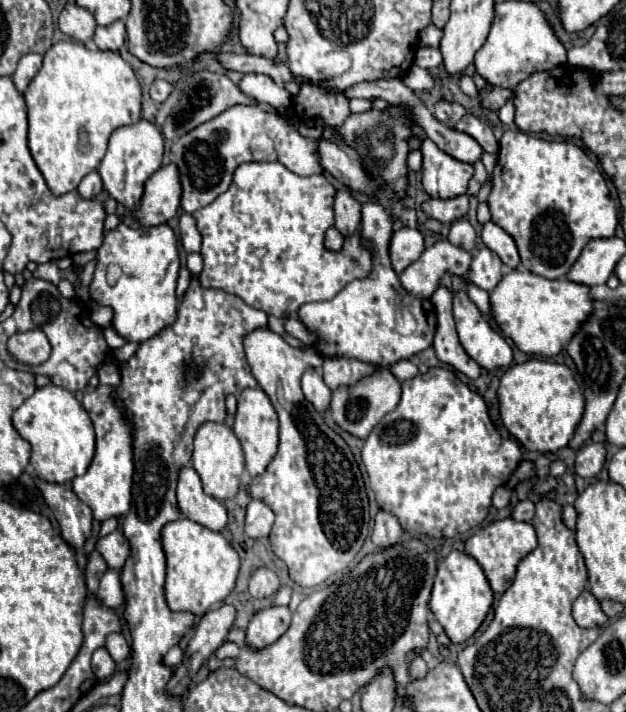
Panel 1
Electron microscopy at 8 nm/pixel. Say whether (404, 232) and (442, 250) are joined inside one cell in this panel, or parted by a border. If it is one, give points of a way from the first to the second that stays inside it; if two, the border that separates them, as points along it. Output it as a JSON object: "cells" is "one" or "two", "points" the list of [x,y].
{"cells":"two","points":[[398,274],[401,274],[411,263],[419,259],[428,245]]}

